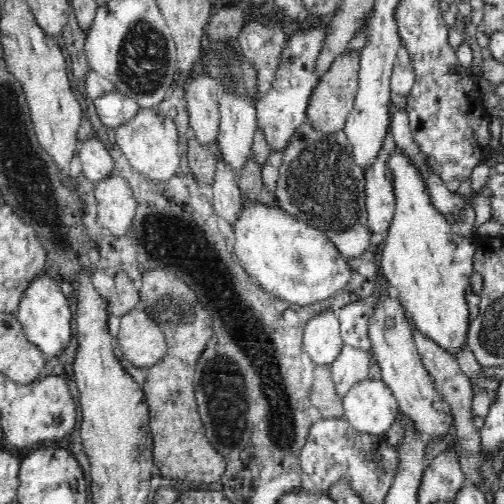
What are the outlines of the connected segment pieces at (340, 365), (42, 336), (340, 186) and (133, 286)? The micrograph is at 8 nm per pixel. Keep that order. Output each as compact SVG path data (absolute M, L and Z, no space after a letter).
M344 344L339 357L330 365L338 396L344 396L356 382L364 380L372 363L370 352Z
M46 273L36 277L23 295L16 312L25 337L47 357L57 357L72 340L72 310L63 290Z
M305 120L296 129L287 150L284 150L279 171L280 177L277 180L275 196L279 202L278 206L286 213L310 227L325 232L340 251L342 258L352 259L360 256L365 250L375 250L370 243L372 232L367 221L365 171L355 162L351 142L343 130L324 134Z
M126 273L116 274L110 289L110 300L106 300L110 314L124 316L128 311L139 307L139 287L137 281Z

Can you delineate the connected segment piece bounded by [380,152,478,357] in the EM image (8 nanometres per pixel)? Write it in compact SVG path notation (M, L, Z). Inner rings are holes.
M396 153L390 164L395 173L396 202L394 218L380 250L380 271L390 286L397 290L399 302L415 328L456 357L467 346L471 314L466 288L474 273L472 258L478 236L464 236L452 230L447 219L433 208L425 193L421 174L417 173L416 167L409 165L403 153Z

